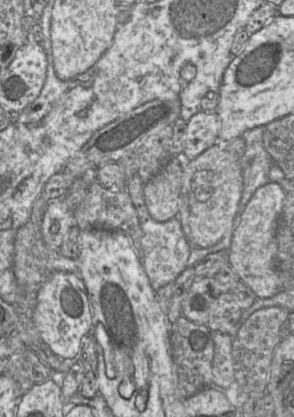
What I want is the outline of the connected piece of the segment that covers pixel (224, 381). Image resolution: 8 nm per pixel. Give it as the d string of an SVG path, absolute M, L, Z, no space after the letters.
M212 331L214 358L212 364L212 384L224 390L234 382L235 369L232 357L233 338L230 334Z

